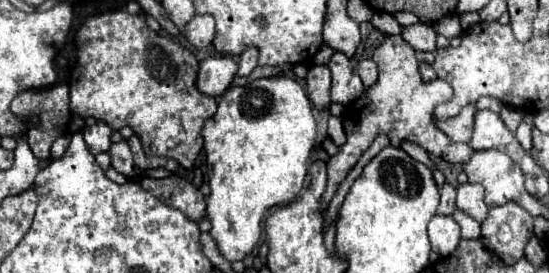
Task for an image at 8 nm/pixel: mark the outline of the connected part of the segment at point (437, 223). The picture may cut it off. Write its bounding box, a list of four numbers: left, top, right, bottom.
[427,215,461,257]

